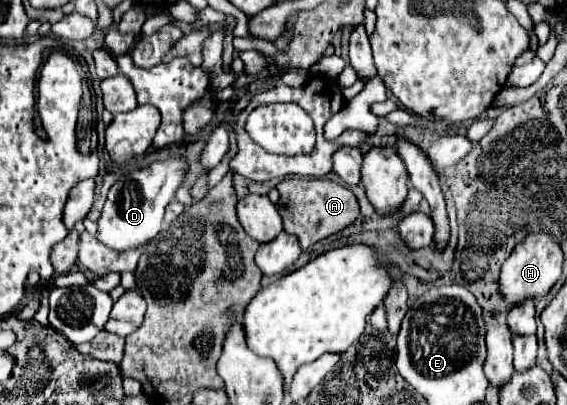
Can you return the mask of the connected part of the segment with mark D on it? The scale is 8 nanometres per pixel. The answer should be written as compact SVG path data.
M170 156L164 162L154 162L144 170L134 170L120 176L120 180L110 188L108 200L98 218L98 242L116 252L134 250L150 242L162 230L164 208L174 198L184 174L186 162L178 156Z

